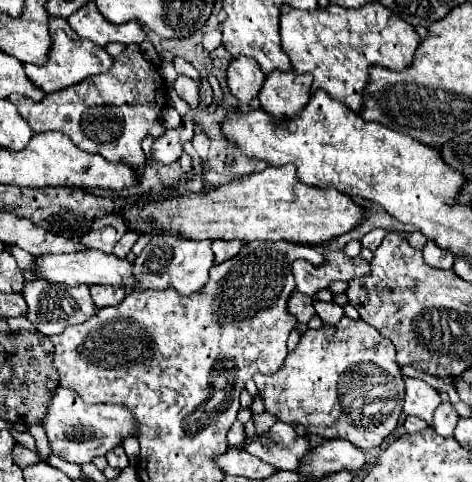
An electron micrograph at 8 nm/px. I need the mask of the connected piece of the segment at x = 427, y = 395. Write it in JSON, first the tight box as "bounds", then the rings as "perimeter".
{"bounds":[404,378,440,428],"perimeter":[[[406,378],[406,398],[404,398],[404,414],[406,416],[418,416],[430,428],[434,428],[432,414],[438,404],[440,404],[440,396],[438,396],[436,388],[432,388],[424,380]]]}

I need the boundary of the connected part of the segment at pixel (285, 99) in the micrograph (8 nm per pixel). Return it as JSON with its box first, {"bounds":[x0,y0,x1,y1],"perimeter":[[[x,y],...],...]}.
{"bounds":[260,72,312,120],"perimeter":[[[270,72],[260,88],[260,106],[274,118],[284,120],[300,112],[310,100],[312,76],[298,72]]]}

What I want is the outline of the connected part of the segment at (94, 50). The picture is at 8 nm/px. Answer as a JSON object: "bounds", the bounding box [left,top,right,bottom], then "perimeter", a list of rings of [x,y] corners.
{"bounds":[24,18,112,92],"perimeter":[[[50,18],[48,30],[50,30],[52,46],[50,46],[50,54],[48,54],[46,64],[42,64],[42,66],[24,64],[24,70],[26,70],[28,78],[30,78],[32,84],[36,84],[42,92],[56,92],[56,90],[68,88],[68,86],[72,86],[72,84],[88,78],[88,76],[108,72],[108,68],[112,66],[112,56],[108,56],[104,48],[92,44],[90,40],[80,38],[80,36],[70,28],[67,20],[64,20],[64,18]]]}

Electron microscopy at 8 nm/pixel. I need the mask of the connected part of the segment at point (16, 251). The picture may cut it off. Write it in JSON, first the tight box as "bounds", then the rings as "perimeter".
{"bounds":[4,245,39,280],"perimeter":[[[4,245],[5,247],[9,247],[12,255],[16,257],[16,262],[25,280],[39,280],[38,276],[32,272],[32,266],[34,266],[34,257],[16,245]]]}

